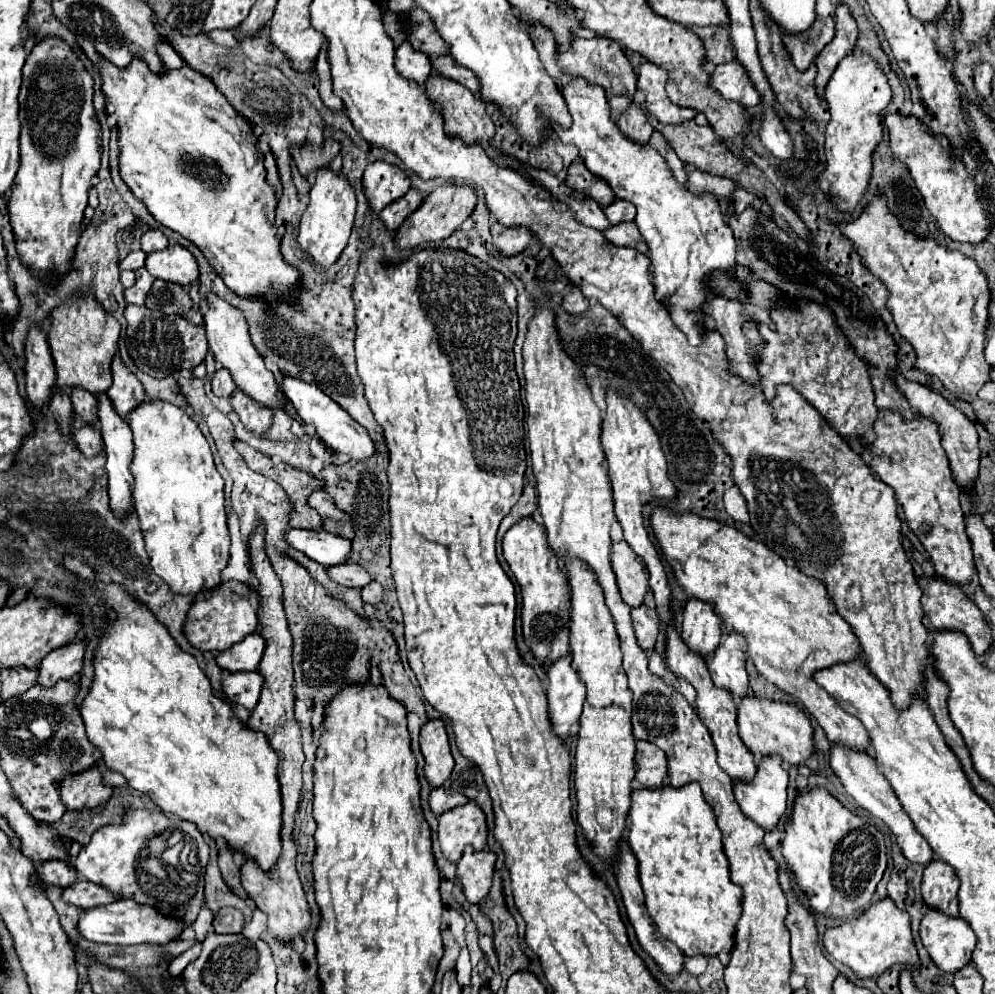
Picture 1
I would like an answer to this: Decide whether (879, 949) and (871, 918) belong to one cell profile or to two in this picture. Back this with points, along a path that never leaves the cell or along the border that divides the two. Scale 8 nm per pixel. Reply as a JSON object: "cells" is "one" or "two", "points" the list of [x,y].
{"cells":"one","points":[[880,942]]}

